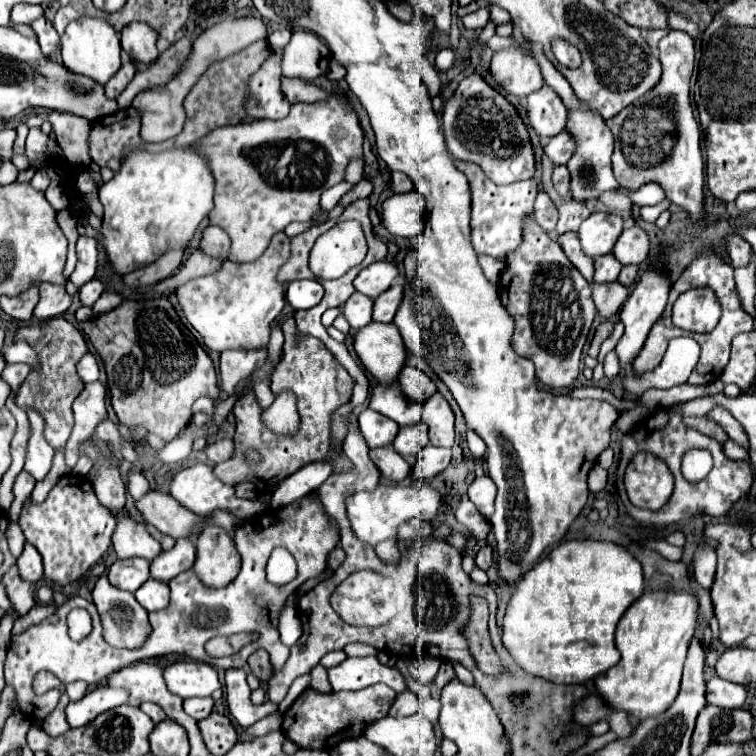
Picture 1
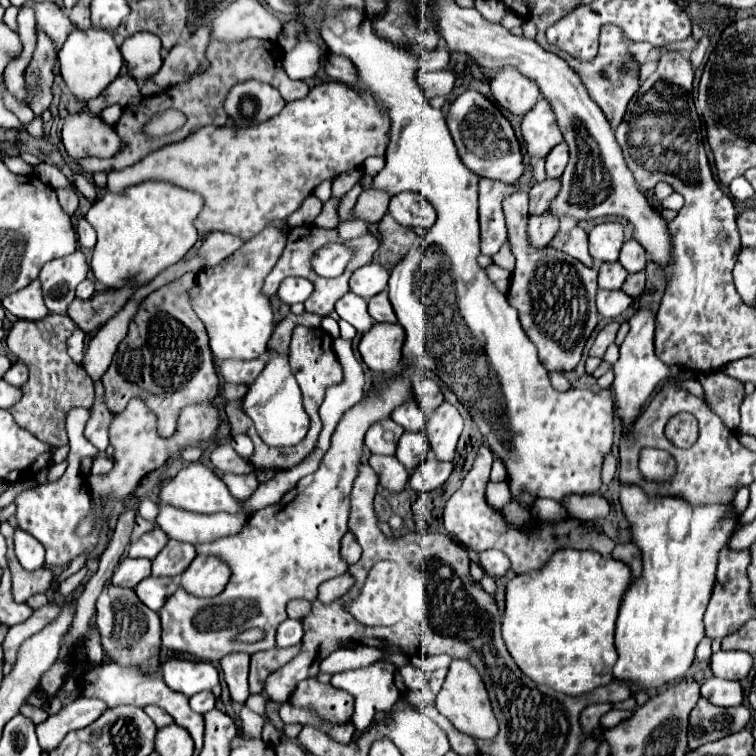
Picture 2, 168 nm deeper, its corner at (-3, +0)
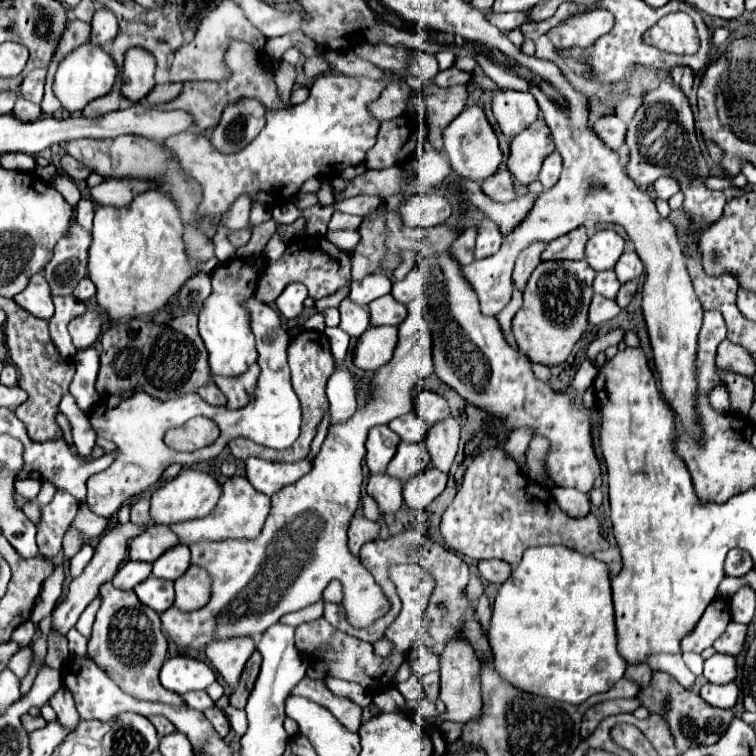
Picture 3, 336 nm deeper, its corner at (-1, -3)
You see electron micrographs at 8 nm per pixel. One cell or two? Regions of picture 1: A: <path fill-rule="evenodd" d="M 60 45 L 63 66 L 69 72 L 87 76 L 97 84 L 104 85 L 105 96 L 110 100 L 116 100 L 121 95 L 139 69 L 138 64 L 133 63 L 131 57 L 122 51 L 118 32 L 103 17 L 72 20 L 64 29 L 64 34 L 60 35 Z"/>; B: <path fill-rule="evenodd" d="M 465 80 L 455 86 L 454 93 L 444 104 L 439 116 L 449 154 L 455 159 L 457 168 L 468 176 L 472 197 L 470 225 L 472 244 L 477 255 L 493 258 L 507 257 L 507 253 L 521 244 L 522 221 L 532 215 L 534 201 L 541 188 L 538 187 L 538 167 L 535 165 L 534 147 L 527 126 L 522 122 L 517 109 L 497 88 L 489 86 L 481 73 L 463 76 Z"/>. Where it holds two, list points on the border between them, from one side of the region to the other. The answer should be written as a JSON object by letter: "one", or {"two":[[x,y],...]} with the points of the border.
{"A":{"two":[[122,51],[120,53],[121,65],[103,84]]},"B":{"two":[[455,159],[476,163],[497,184],[507,184],[513,181],[535,178]]}}

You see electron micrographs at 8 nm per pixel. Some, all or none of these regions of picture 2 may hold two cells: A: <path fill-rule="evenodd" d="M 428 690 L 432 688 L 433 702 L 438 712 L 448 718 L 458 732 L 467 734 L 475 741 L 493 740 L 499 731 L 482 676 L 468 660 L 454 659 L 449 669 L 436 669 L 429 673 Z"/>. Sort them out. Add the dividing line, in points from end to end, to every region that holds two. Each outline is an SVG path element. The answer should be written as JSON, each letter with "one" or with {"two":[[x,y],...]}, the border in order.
{"A":{"two":[[449,669],[441,688],[433,696]]}}

